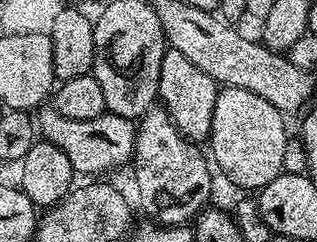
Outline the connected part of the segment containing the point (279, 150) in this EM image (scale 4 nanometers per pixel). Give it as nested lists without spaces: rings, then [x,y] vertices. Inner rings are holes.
[[[220,87],[217,106],[213,106],[213,126],[209,137],[209,156],[214,167],[218,171],[220,168],[239,188],[258,190],[273,182],[273,178],[284,172],[283,157],[289,132],[283,120],[286,120],[284,113],[265,102],[265,98],[253,94],[253,90]]]

